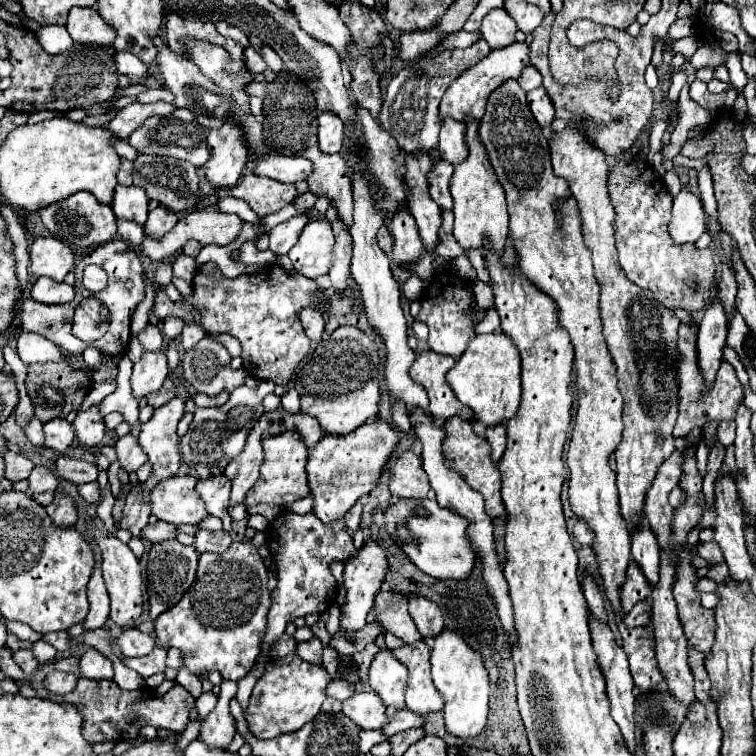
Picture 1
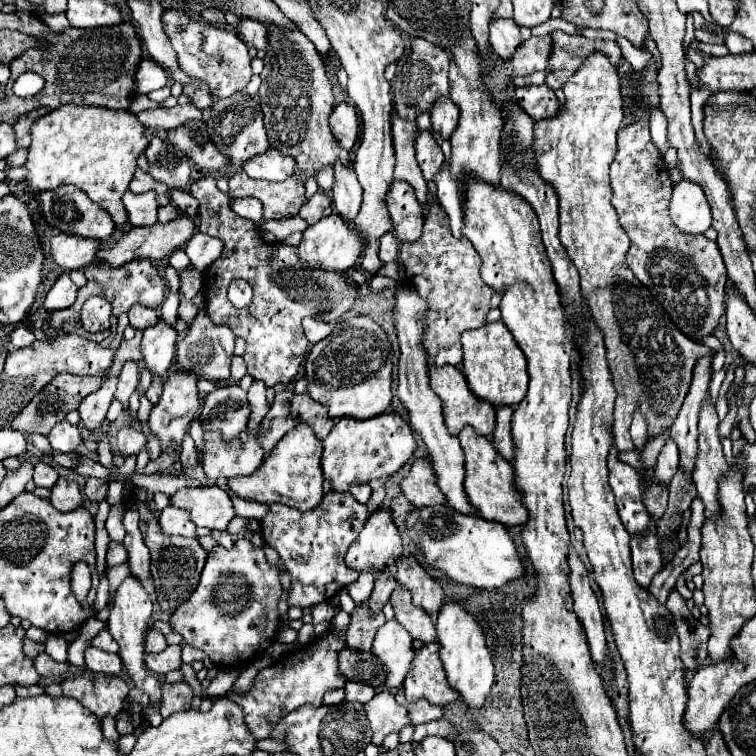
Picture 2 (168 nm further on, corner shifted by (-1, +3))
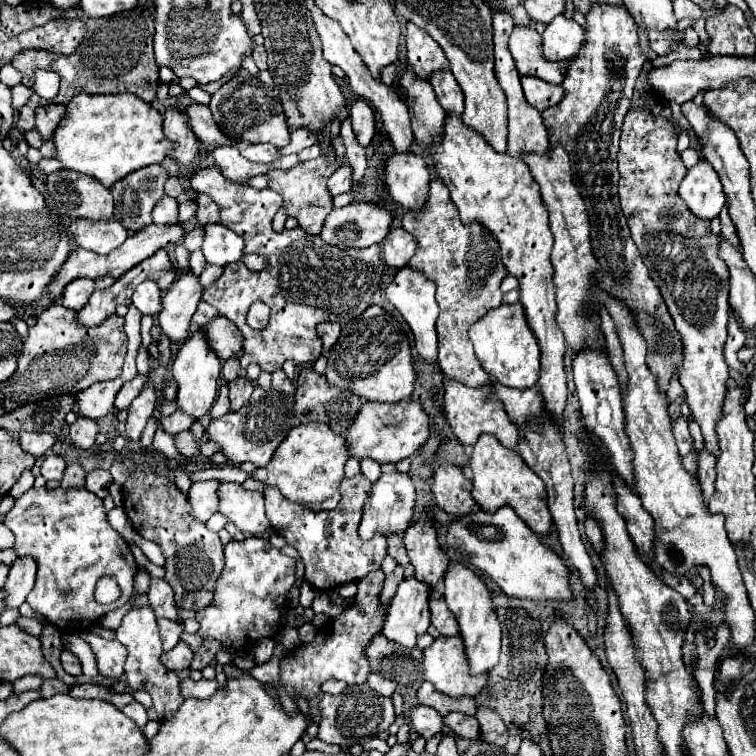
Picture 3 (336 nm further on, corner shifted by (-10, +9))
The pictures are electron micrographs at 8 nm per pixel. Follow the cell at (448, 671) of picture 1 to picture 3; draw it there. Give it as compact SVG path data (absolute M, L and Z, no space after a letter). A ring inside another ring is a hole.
M450 561L446 569L446 579L444 579L444 599L460 625L460 635L464 637L464 643L466 643L466 657L470 661L472 673L492 671L498 663L502 633L500 633L500 621L496 617L496 611L490 599L490 589L474 569L464 565L462 561Z

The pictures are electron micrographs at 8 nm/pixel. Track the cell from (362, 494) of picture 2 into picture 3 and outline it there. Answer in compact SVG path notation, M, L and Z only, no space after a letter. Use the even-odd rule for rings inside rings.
M360 461L362 463L362 473L374 483L374 481L378 481L378 477L380 477L380 465L376 463L376 461Z

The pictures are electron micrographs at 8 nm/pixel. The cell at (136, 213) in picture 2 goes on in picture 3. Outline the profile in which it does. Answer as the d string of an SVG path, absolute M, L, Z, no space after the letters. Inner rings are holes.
M164 197L152 211L154 223L158 225L176 225L178 223L178 201L172 197Z

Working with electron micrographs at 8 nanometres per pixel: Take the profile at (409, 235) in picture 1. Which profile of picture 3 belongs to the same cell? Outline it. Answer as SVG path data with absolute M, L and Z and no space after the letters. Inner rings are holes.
M394 153L386 161L386 185L392 199L404 209L420 209L428 197L430 171L426 161L410 153Z

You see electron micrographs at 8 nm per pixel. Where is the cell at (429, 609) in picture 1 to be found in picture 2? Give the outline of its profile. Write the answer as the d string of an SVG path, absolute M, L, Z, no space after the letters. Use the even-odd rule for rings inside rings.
M401 559L397 565L397 581L411 591L413 605L427 611L433 619L437 617L445 599L443 589L415 559Z

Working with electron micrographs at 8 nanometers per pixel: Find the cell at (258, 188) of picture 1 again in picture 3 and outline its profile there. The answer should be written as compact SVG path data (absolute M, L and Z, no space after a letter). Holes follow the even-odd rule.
M320 155L318 159L300 163L300 165L296 165L290 171L280 171L280 169L268 171L268 175L270 175L268 187L274 189L276 193L280 193L284 197L284 207L286 207L288 215L296 217L300 221L298 225L302 229L306 229L312 235L318 235L322 231L322 225L324 225L326 215L332 211L332 195L330 195L326 183L328 183L330 175L338 167L340 167L340 163L336 159L334 161L328 161L326 155Z

